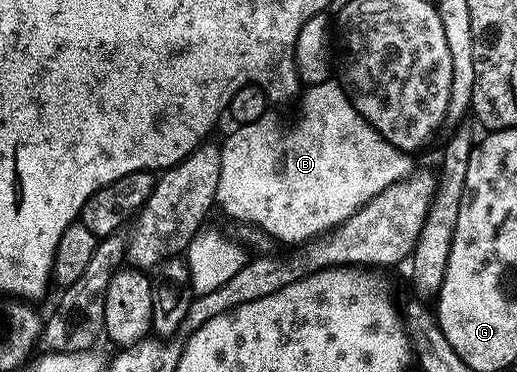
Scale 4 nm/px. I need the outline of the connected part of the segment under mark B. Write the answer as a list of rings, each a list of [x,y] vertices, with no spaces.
[[[340,82],[312,84],[300,96],[300,103],[301,116],[294,127],[284,127],[279,120],[272,119],[272,114],[266,113],[259,121],[234,126],[225,143],[220,144],[222,165],[216,206],[222,207],[231,218],[241,219],[237,221],[242,224],[260,227],[274,240],[293,243],[289,245],[308,243],[332,231],[364,203],[383,193],[383,189],[406,179],[415,167],[406,152],[386,141],[359,114]]]

